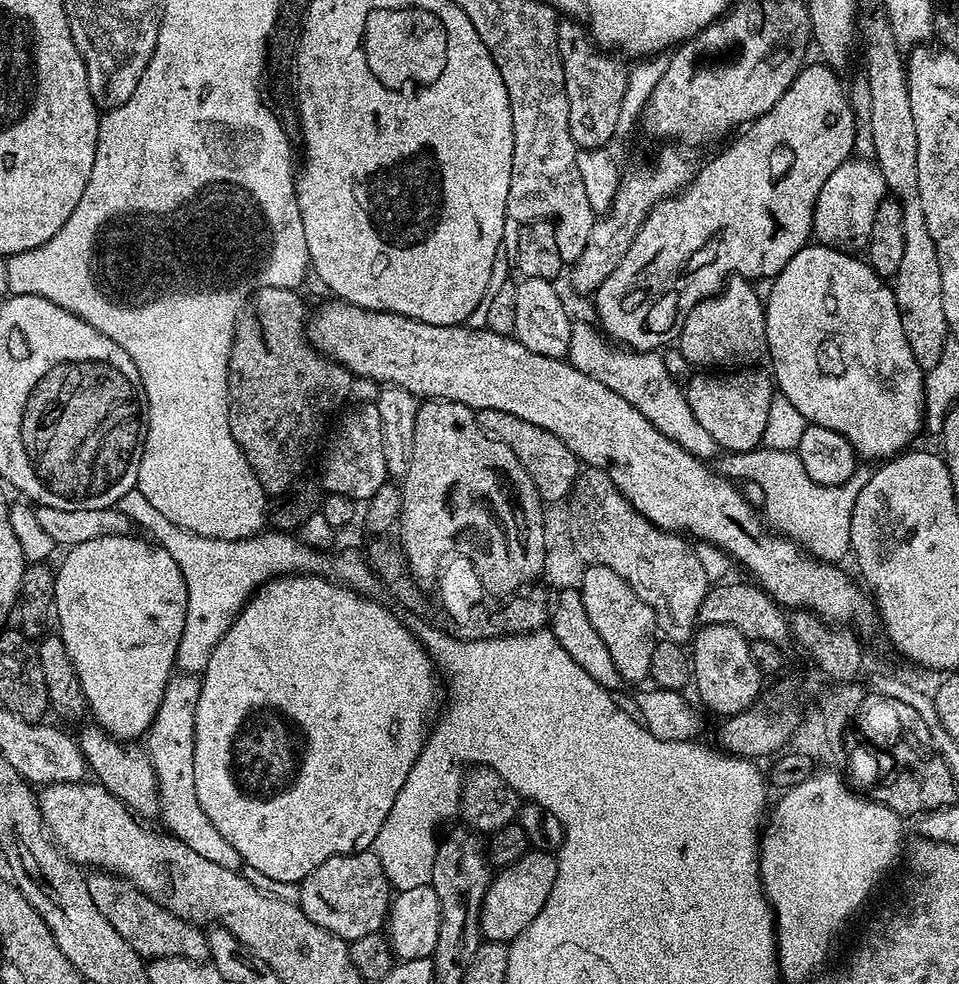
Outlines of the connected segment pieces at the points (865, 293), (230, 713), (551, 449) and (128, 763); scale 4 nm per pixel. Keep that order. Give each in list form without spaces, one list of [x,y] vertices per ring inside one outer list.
[[[810,242],[771,281],[768,296],[766,294],[765,324],[766,342],[768,343],[767,359],[772,359],[770,373],[778,389],[779,395],[790,398],[790,406],[802,414],[809,424],[826,426],[826,430],[838,430],[842,438],[850,442],[852,449],[856,451],[857,457],[875,462],[883,462],[907,449],[908,444],[924,428],[924,374],[925,369],[918,366],[918,358],[910,351],[910,342],[906,342],[906,330],[902,330],[902,318],[896,305],[896,293],[893,285],[883,276],[879,276],[868,264],[867,259],[851,256],[848,252],[840,252],[839,247],[829,246],[819,242]]]
[[[307,574],[278,576],[275,580],[266,581],[261,588],[257,588],[252,593],[247,604],[236,615],[234,623],[228,627],[226,634],[218,642],[218,646],[214,646],[214,650],[210,654],[210,662],[204,667],[202,679],[200,680],[198,706],[194,714],[194,790],[198,794],[198,806],[202,806],[202,810],[206,810],[206,818],[210,818],[210,822],[214,822],[214,830],[218,830],[218,834],[222,834],[224,844],[228,848],[238,850],[241,861],[245,865],[253,867],[254,870],[258,870],[259,873],[264,874],[267,878],[299,885],[300,881],[308,877],[315,868],[322,866],[322,862],[326,862],[326,858],[349,856],[355,852],[369,851],[375,845],[378,838],[378,830],[382,830],[382,822],[386,822],[386,818],[390,814],[390,806],[394,806],[394,798],[398,798],[398,790],[402,790],[402,782],[406,782],[406,774],[410,774],[410,766],[414,766],[424,741],[428,739],[430,725],[438,712],[436,699],[439,696],[441,699],[442,696],[441,685],[440,688],[436,685],[437,669],[434,667],[428,651],[421,646],[413,632],[408,629],[407,623],[403,619],[399,620],[390,609],[383,608],[378,601],[379,599],[369,598],[359,592],[355,592],[352,588],[345,588],[343,584],[338,584],[336,581],[329,580],[323,576],[310,576]]]
[[[481,408],[476,412],[476,420],[489,436],[506,442],[506,446],[514,450],[518,462],[522,462],[526,474],[530,474],[534,486],[539,490],[541,501],[567,501],[578,475],[578,461],[561,440],[550,434],[550,430],[542,426],[534,426],[522,418],[514,418],[514,414],[506,414],[506,410]]]
[[[88,722],[88,725],[81,730],[80,736],[78,735],[78,743],[80,746],[80,753],[84,756],[84,763],[90,769],[95,779],[100,783],[103,788],[110,790],[110,794],[114,794],[114,798],[118,798],[121,802],[132,811],[133,816],[139,818],[144,822],[152,822],[160,815],[160,792],[158,790],[158,782],[156,781],[156,771],[150,762],[147,751],[143,747],[135,748],[137,745],[132,742],[125,742],[111,736],[95,722]]]

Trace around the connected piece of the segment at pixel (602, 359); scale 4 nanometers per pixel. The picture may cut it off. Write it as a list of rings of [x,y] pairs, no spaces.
[[[578,318],[571,326],[567,359],[576,369],[597,379],[602,385],[614,391],[614,394],[619,394],[626,402],[630,402],[660,433],[678,442],[696,457],[711,460],[710,458],[719,454],[720,447],[694,418],[685,391],[671,376],[680,376],[688,370],[687,360],[676,348],[667,349],[664,354],[663,360],[660,356],[662,354],[657,351],[633,352],[612,345],[594,324],[592,326],[588,321]]]

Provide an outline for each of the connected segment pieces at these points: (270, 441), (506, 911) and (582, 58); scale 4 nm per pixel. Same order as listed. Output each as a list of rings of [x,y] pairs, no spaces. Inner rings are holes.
[[[259,288],[257,292],[251,293],[248,303],[244,305],[239,318],[236,319],[236,329],[232,335],[232,349],[228,359],[228,421],[230,422],[230,434],[234,434],[234,442],[238,442],[242,454],[246,458],[246,462],[250,462],[258,482],[264,488],[265,493],[272,498],[280,497],[290,485],[301,479],[303,472],[300,471],[307,466],[308,459],[312,456],[312,447],[316,444],[315,436],[320,431],[322,431],[321,433],[325,431],[324,419],[332,411],[335,413],[345,403],[345,401],[343,402],[344,399],[349,399],[352,396],[352,382],[354,379],[352,373],[343,368],[337,360],[330,360],[327,356],[320,355],[309,344],[306,335],[306,312],[304,316],[304,304],[300,301],[300,294],[299,291],[291,288]]]
[[[529,850],[518,862],[499,869],[493,875],[492,883],[486,890],[484,905],[480,911],[480,935],[485,941],[494,944],[508,944],[546,906],[546,898],[550,898],[550,890],[554,890],[556,877],[556,856],[550,852]]]
[[[561,19],[556,29],[558,58],[562,62],[566,86],[566,106],[570,110],[570,138],[577,149],[611,145],[618,126],[618,110],[622,110],[622,94],[626,94],[628,68],[623,64],[625,61],[601,48],[579,20]]]

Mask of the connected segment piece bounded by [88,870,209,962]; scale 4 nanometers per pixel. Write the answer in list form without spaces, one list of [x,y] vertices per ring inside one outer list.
[[[96,870],[88,876],[88,889],[102,918],[106,918],[106,922],[110,922],[110,926],[114,926],[114,930],[118,930],[126,942],[130,942],[138,955],[149,961],[175,956],[193,962],[209,959],[208,937],[203,927],[167,912],[161,904],[154,903],[149,896],[142,894],[129,880]]]

